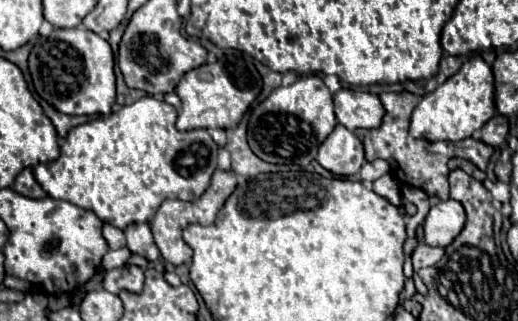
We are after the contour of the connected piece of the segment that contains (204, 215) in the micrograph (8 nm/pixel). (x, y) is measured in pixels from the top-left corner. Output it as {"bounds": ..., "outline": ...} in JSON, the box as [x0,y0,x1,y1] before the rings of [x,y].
{"bounds":[150,170,236,266],"outline":[[[216,170],[212,176],[212,182],[208,186],[208,190],[194,202],[184,202],[184,200],[164,200],[154,216],[154,220],[150,222],[150,230],[154,234],[154,242],[160,250],[160,254],[164,256],[166,262],[178,266],[178,264],[186,264],[192,260],[192,248],[182,240],[182,228],[196,222],[196,224],[212,224],[218,210],[222,208],[222,204],[226,202],[226,198],[234,192],[236,188],[236,176],[232,172],[224,172],[224,170]]]}

